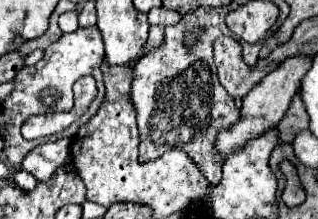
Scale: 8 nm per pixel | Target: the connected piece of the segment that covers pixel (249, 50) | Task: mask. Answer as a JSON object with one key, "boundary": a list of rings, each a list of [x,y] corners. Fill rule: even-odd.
{"boundary":[[[240,40],[239,43],[242,46],[244,62],[248,67],[254,67],[256,61],[258,61],[258,51],[260,51],[260,47],[262,47],[262,41],[258,41],[258,43],[254,43],[254,45],[250,45],[250,43],[246,43],[246,41],[242,40]]]}

